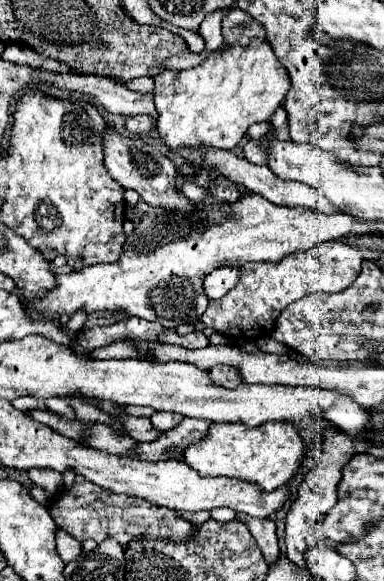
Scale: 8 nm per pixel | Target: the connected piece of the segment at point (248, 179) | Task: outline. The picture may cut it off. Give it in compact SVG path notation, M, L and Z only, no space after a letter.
M205 148L205 162L207 162L207 168L209 170L219 170L219 174L227 176L231 182L237 182L237 184L243 184L245 188L249 188L251 192L255 194L261 194L263 198L267 198L269 202L275 202L279 206L301 206L301 208L307 208L307 210L315 210L315 212L321 212L321 214L341 214L341 210L331 204L321 192L317 192L315 188L309 188L307 184L301 184L301 182L289 182L289 180L281 180L279 176L275 176L271 172L269 166L257 166L257 164L251 164L249 160L245 158L239 158L235 156L233 152L223 152L223 150L215 150L215 148Z

